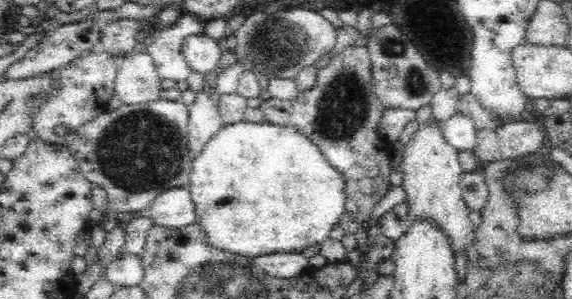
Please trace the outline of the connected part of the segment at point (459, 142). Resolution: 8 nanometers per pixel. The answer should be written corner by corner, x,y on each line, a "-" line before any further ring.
461,111
443,122
443,135
458,151
475,148
477,132
473,118

